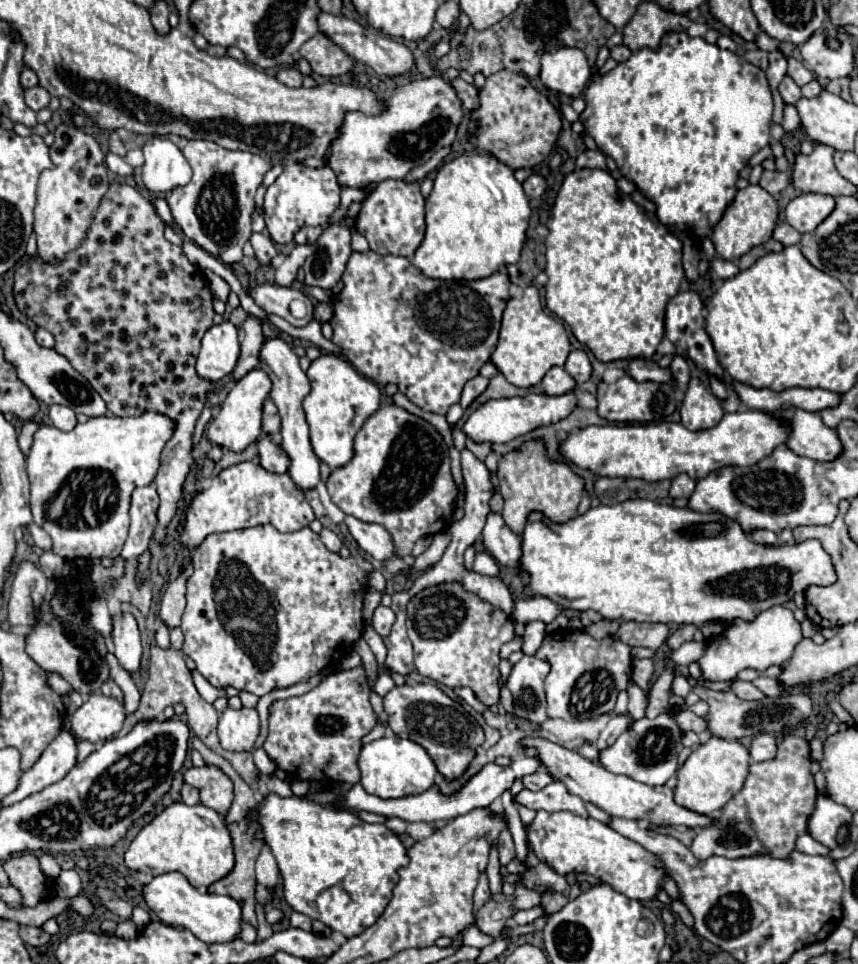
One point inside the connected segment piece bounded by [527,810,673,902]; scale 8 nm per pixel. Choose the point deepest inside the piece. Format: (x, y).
(568, 843)

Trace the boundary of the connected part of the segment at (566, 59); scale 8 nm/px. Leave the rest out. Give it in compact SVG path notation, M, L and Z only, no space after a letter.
M561 48L541 58L541 82L553 92L579 98L591 80L591 68L579 48Z

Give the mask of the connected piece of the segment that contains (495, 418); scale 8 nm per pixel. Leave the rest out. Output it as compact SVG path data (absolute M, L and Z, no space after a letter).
M567 392L563 396L547 396L547 394L527 394L517 398L503 398L503 400L489 400L481 408L477 408L469 420L463 424L463 432L473 438L475 442L511 442L517 436L523 436L539 426L555 424L567 418L577 406L575 392Z

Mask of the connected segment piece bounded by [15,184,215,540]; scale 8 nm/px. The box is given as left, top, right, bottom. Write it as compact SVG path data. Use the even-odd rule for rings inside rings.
M111 184L111 188L107 190L107 194L103 196L101 200L101 206L97 210L97 216L87 232L87 240L73 252L69 252L65 256L65 260L57 266L49 266L49 264L43 264L39 258L31 258L29 264L21 264L17 270L15 270L15 302L17 302L17 308L27 316L31 318L37 326L43 326L47 328L53 336L55 336L55 352L59 352L61 356L67 356L67 360L71 362L71 366L77 370L77 372L83 372L83 376L87 376L89 384L99 392L99 396L103 396L105 404L107 404L107 410L115 416L137 416L141 414L147 406L149 410L155 410L155 412L163 412L167 416L171 416L175 420L175 434L173 438L167 442L165 450L163 450L163 456L161 456L161 468L155 476L155 482L157 482L157 492L159 492L159 498L161 498L161 506L159 506L159 512L157 512L157 528L155 528L155 538L157 540L163 540L165 538L165 530L167 530L167 524L169 520L173 518L175 514L175 508L177 508L177 500L181 498L181 486L189 474L189 468L193 464L193 458L191 458L191 450L193 450L193 444L191 444L191 436L193 436L193 428L195 428L195 422L207 402L207 392L211 390L211 382L205 382L201 380L197 374L195 374L195 356L199 352L199 344L201 344L201 338L203 334L213 326L213 294L209 292L207 284L205 284L205 276L185 258L183 250L171 242L165 240L163 236L163 220L157 216L155 208L151 206L151 202L147 198L143 198L133 186L127 186L127 184Z

